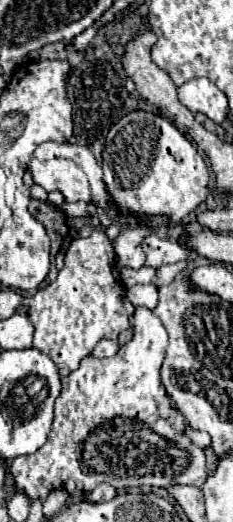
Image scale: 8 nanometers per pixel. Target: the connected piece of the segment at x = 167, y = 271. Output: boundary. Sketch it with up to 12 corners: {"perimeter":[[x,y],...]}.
{"perimeter":[[186,261],[162,265],[152,279],[154,287],[172,283]]}

